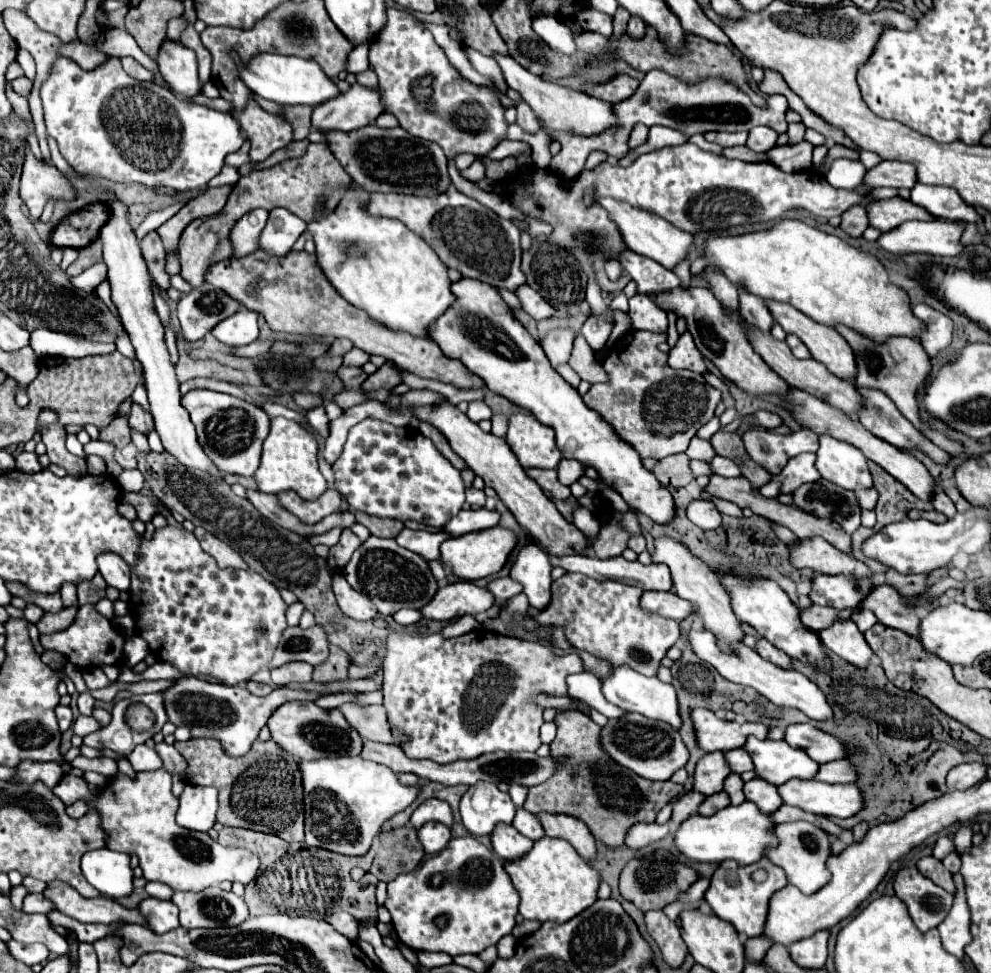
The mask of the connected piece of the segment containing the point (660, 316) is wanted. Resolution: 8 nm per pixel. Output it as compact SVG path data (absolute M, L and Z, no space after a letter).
M634 295L630 299L630 321L632 329L636 331L652 331L652 333L666 333L668 329L668 317L662 309L656 307L656 303L648 295Z

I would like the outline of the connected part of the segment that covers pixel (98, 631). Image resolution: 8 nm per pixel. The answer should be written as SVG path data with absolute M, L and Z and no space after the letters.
M82 605L78 609L76 621L74 625L70 625L70 629L62 631L62 633L52 633L50 637L42 635L40 643L44 649L56 651L60 655L66 657L68 663L72 663L74 667L82 669L92 669L92 667L106 667L106 665L122 665L124 663L124 635L120 635L114 625L102 617L100 613L96 613L94 605Z

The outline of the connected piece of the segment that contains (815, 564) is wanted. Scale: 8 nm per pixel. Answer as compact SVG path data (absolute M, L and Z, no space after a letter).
M810 537L810 539L800 539L790 545L790 563L796 569L812 569L816 573L826 573L826 575L858 575L858 577L870 577L870 569L854 559L852 555L836 549L822 537Z

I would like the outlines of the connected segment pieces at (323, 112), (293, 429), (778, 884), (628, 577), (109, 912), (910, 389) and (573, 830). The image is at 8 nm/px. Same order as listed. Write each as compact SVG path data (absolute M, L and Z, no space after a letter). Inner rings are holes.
M354 83L346 93L314 107L312 125L318 131L354 131L374 123L380 113L384 113L380 87L372 89Z
M272 417L270 433L264 439L264 447L262 447L260 467L254 473L258 491L276 495L280 491L294 489L302 499L320 497L328 487L326 487L326 479L322 477L322 473L318 469L316 457L318 457L318 441L310 431L306 431L298 423L288 421L284 417Z
M762 857L762 861L752 863L752 865L736 867L736 869L732 869L732 871L738 875L738 885L730 885L728 879L726 879L728 869L726 869L726 871L722 869L722 873L714 873L714 875L712 875L712 885L710 885L710 889L706 891L704 897L706 897L706 901L710 903L710 907L714 909L714 913L716 913L720 919L732 923L738 933L742 933L742 935L746 935L746 937L760 937L760 935L764 933L770 897L772 897L776 891L780 891L780 889L784 889L784 887L788 885L786 873L784 873L780 867L772 865L768 857ZM758 869L764 869L764 871L766 871L766 881L762 883L758 883L752 879L752 873L758 871Z
M550 555L552 567L562 567L564 571L582 573L594 577L596 581L622 581L626 585L640 587L644 591L670 591L672 579L666 565L642 565L638 561L626 561L624 557L614 557L610 561L598 561L598 557L590 555Z
M60 881L48 883L48 889L44 891L44 895L50 901L54 901L60 913L70 915L82 923L104 923L104 925L138 923L150 929L150 925L146 923L146 919L138 909L126 909L120 903L110 901L108 897L84 899L76 893L76 889L70 889L66 883L60 883Z
M836 325L836 331L846 339L846 343L852 347L856 357L856 381L858 385L870 385L874 389L882 389L900 409L900 413L916 427L920 429L932 443L936 443L940 449L948 453L960 453L962 447L956 441L946 439L942 433L936 433L918 419L918 401L914 397L916 389L924 385L928 373L930 373L930 359L926 357L926 351L922 349L920 341L914 337L890 337L884 343L876 343L854 329L848 329L846 325Z
M538 813L538 819L548 837L566 839L586 861L596 857L596 841L592 833L586 829L586 825L578 821L576 817L556 815L556 813Z

